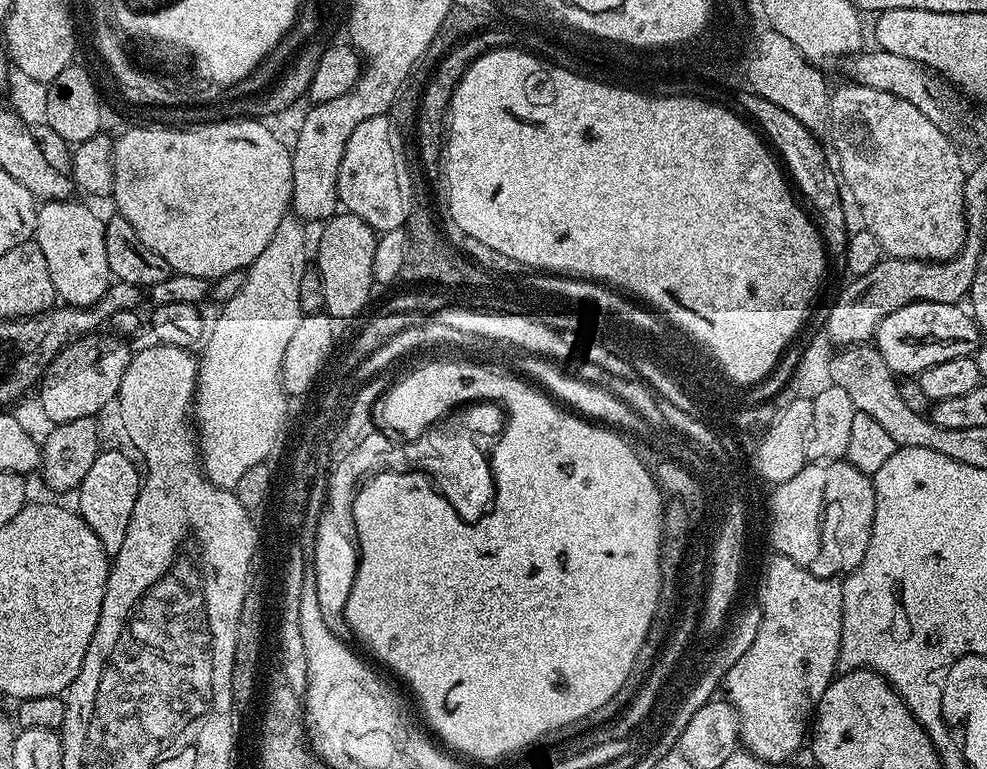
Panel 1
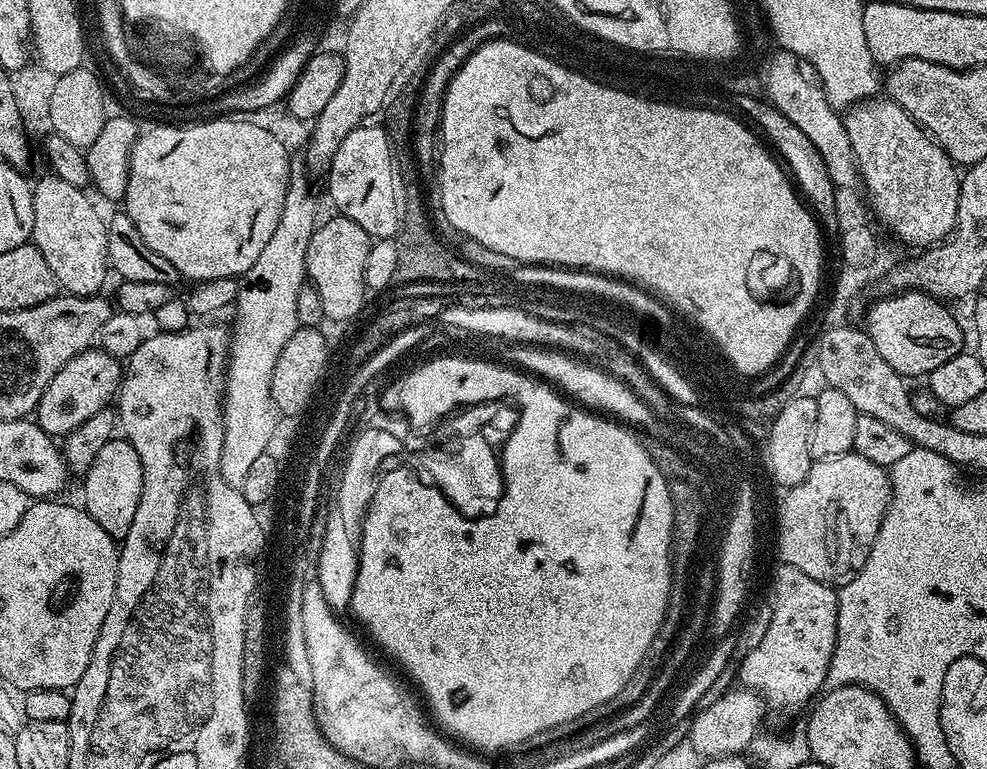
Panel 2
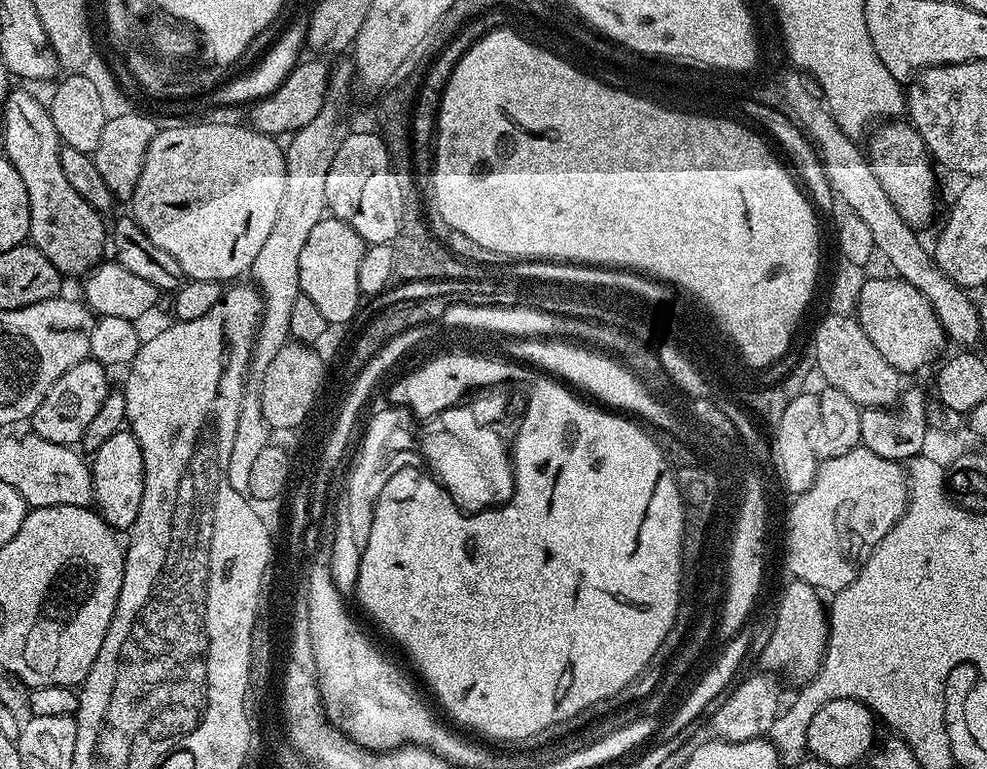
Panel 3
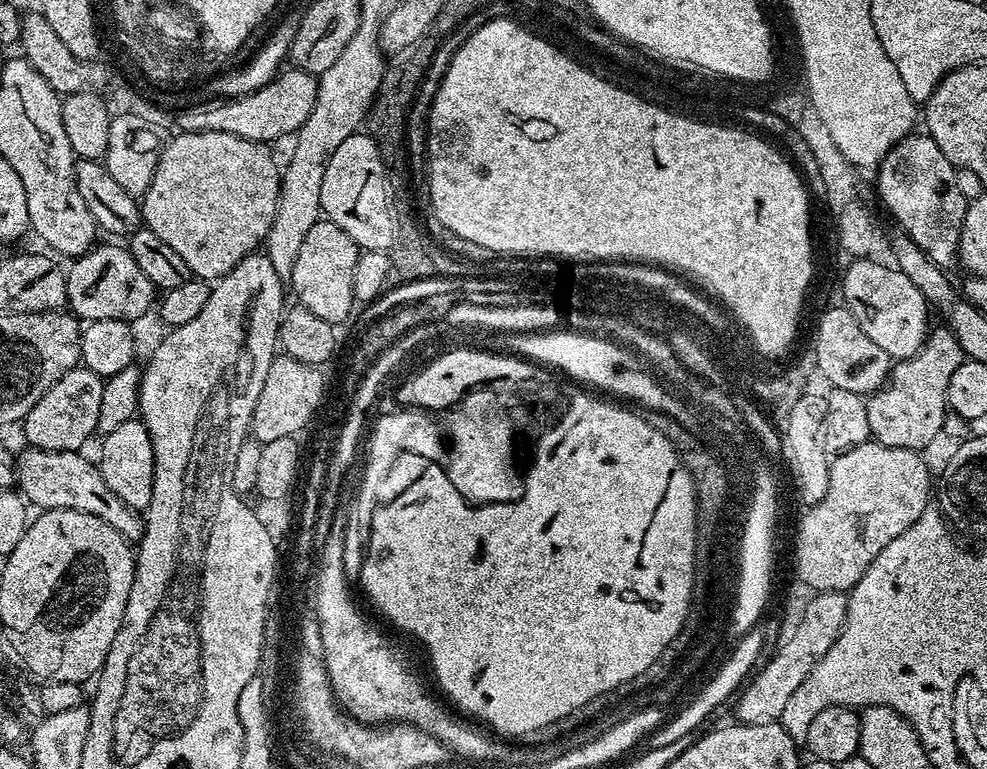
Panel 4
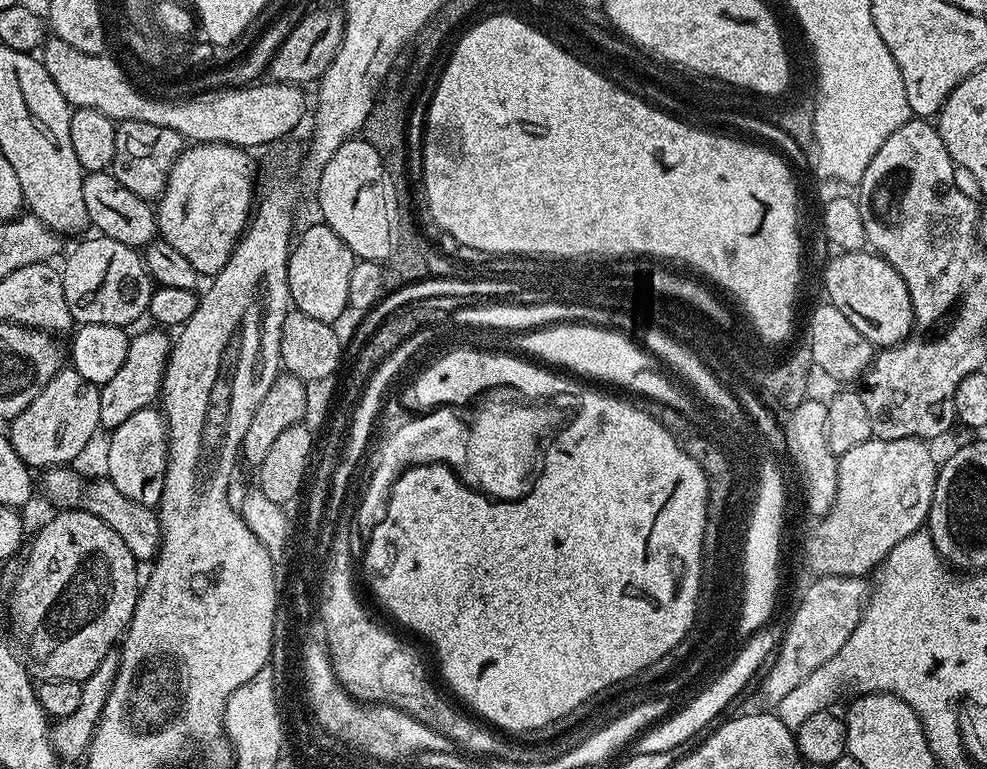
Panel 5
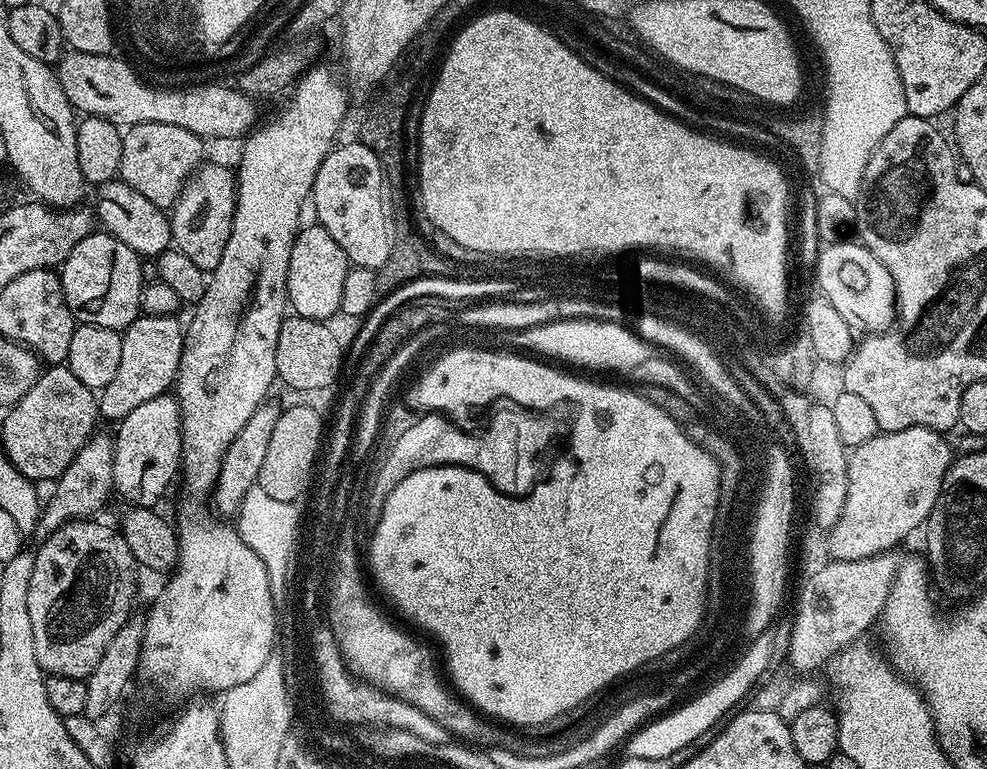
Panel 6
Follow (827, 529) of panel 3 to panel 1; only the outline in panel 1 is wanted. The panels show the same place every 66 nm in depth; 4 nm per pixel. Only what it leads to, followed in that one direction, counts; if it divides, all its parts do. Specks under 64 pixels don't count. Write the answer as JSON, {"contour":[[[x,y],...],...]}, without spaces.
{"contour":[[[847,459],[809,462],[794,478],[771,489],[766,513],[773,525],[770,544],[804,568],[839,577],[862,562],[866,546],[870,546],[875,505],[876,491],[869,473],[858,470]]]}

